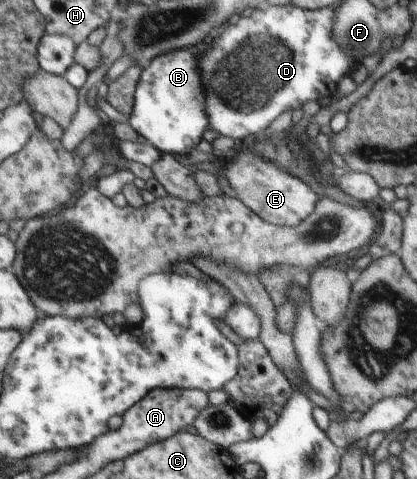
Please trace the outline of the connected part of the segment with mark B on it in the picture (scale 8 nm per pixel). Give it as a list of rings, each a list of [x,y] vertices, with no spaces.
[[[199,42],[192,48],[164,53],[164,55],[155,57],[149,65],[144,66],[141,70],[134,93],[134,106],[130,113],[129,123],[141,140],[149,142],[161,152],[185,155],[189,149],[196,148],[196,145],[203,139],[203,133],[208,129],[206,97],[202,86],[202,73],[198,64],[198,58],[207,45],[207,42]]]

